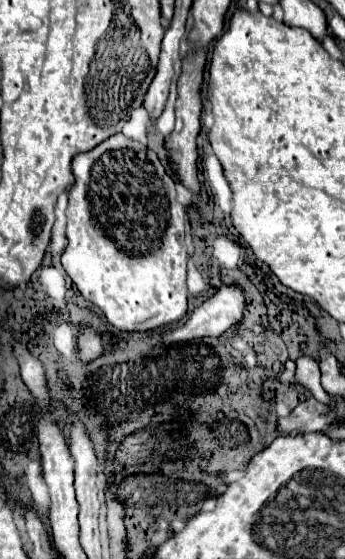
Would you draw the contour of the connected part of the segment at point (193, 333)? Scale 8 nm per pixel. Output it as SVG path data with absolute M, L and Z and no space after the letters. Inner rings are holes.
M238 283L222 285L210 299L206 299L200 307L192 311L188 321L162 335L162 345L204 339L204 337L220 337L234 325L238 325L246 311L246 293Z

